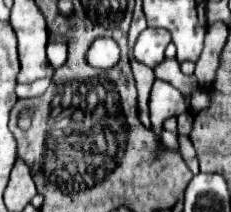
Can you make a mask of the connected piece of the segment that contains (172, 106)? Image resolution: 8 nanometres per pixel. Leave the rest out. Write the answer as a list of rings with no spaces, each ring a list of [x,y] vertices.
[[[164,80],[154,82],[152,94],[150,94],[150,120],[152,120],[152,130],[156,134],[156,140],[158,140],[158,152],[162,152],[164,148],[164,144],[160,142],[164,120],[170,116],[180,116],[186,110],[188,110],[186,98],[172,84]]]

